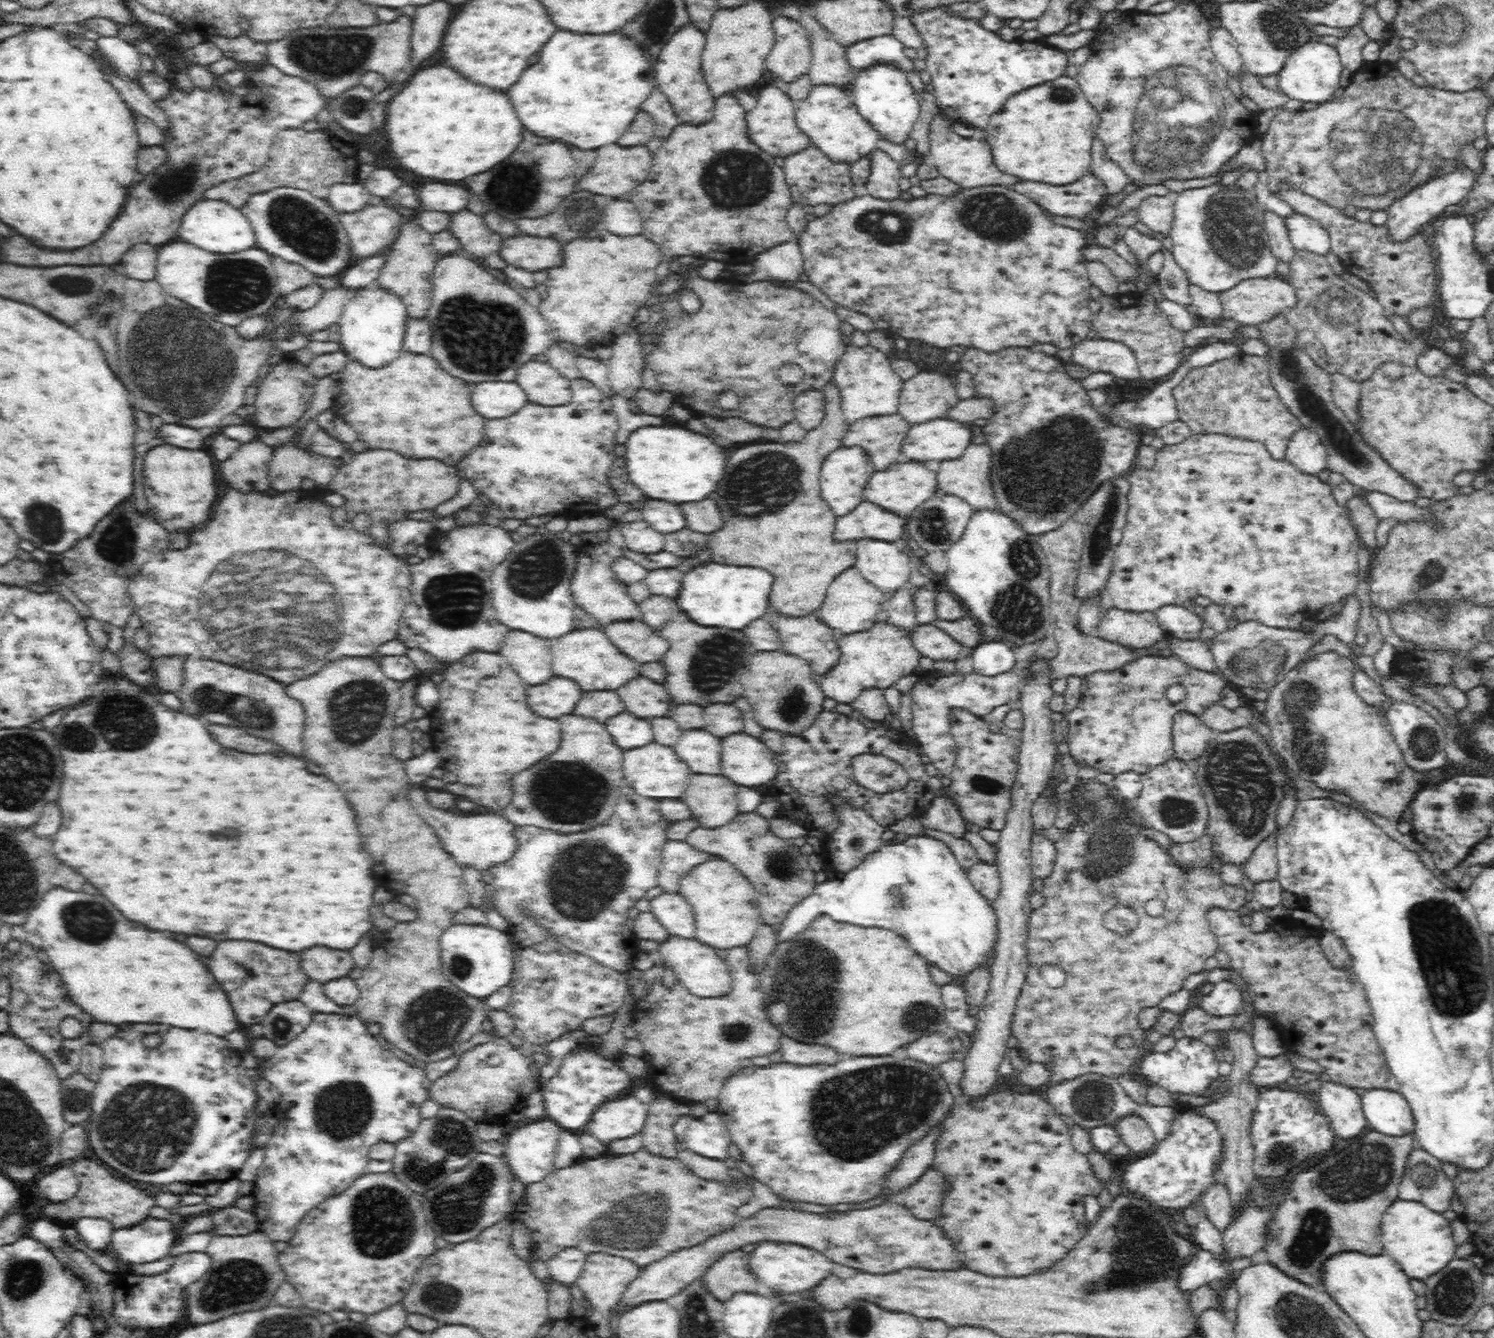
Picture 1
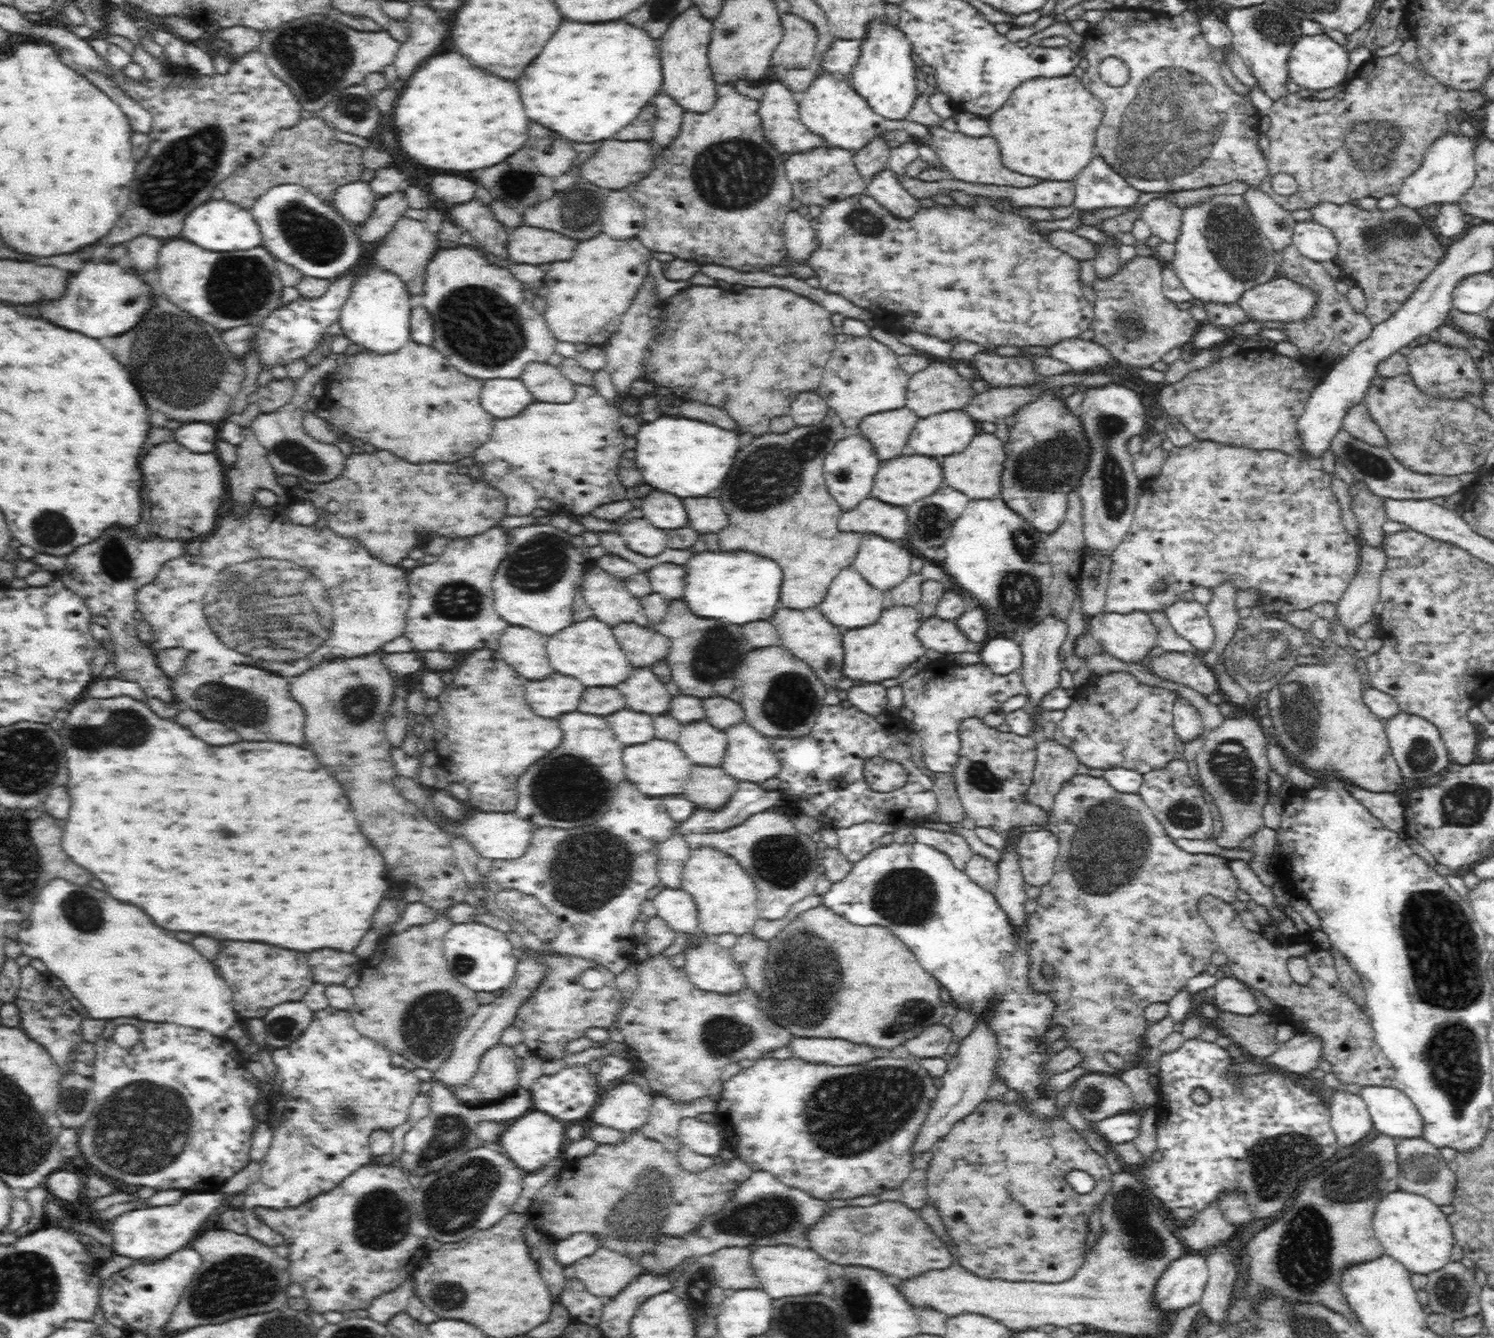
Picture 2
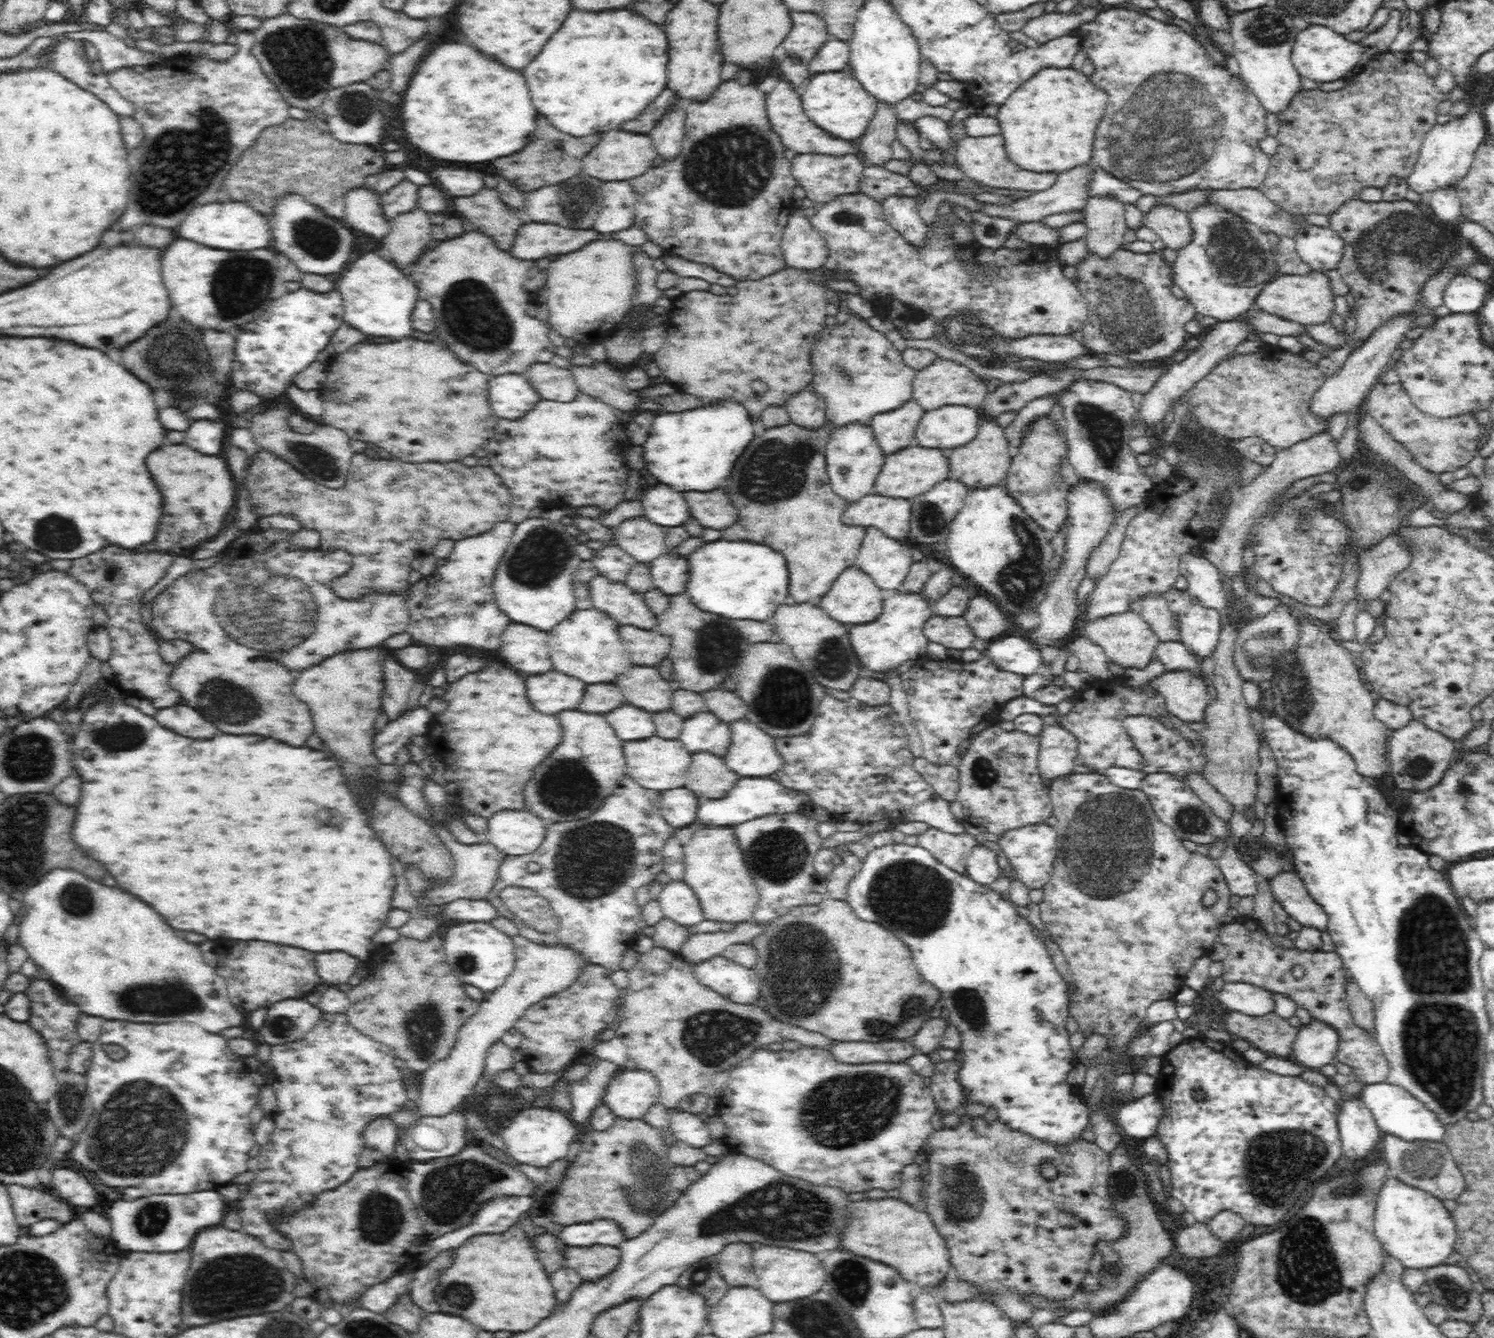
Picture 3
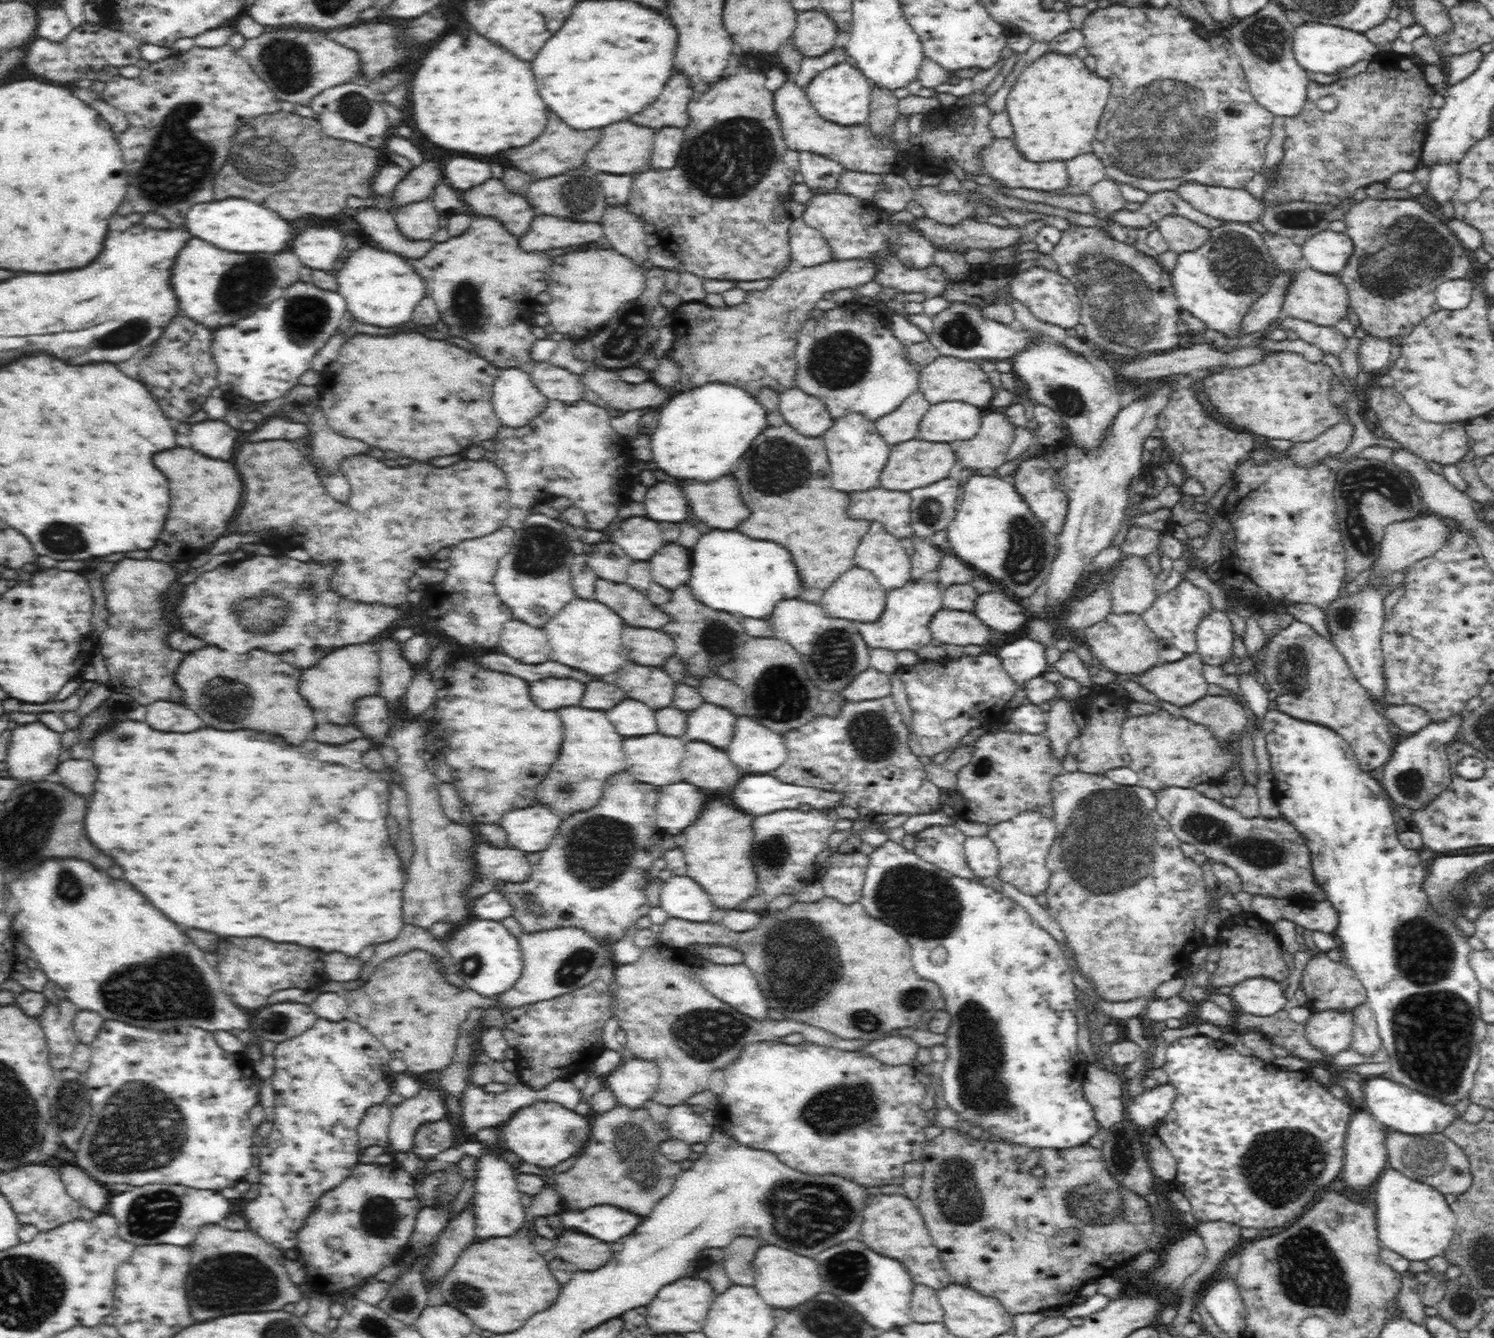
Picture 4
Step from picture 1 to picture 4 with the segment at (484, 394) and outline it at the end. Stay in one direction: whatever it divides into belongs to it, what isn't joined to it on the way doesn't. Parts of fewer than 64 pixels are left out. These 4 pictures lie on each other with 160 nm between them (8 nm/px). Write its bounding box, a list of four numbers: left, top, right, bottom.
[491,369,547,427]

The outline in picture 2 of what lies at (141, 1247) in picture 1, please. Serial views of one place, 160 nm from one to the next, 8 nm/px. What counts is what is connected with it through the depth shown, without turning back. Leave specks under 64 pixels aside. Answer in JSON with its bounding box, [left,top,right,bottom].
[106,1192,230,1260]

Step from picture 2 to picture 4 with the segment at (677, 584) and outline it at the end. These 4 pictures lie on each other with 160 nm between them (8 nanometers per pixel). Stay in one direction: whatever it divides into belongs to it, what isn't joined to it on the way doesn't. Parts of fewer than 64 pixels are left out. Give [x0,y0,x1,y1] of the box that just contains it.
[650,546,690,588]

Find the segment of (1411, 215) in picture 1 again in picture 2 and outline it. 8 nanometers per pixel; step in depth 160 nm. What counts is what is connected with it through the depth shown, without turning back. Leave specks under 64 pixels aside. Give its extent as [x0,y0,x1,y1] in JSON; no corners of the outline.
[1395,137,1477,212]

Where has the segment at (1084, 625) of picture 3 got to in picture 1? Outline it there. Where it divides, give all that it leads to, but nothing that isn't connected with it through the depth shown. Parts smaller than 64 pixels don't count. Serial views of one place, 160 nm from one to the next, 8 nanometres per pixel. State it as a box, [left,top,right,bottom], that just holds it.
[1095,607,1167,649]

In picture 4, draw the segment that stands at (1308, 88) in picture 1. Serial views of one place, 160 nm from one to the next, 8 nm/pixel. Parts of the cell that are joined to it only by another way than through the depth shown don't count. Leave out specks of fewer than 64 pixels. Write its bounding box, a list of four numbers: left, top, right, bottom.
[1293,23,1379,74]

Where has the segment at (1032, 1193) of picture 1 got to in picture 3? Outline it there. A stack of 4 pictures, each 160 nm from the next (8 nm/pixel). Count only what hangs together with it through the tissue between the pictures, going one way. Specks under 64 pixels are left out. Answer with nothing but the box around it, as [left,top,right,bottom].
[925,1116,1122,1295]

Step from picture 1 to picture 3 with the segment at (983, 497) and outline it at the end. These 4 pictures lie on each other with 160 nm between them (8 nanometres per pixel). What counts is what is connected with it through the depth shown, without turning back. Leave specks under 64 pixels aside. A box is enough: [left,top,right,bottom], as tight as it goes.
[945,421,1011,492]

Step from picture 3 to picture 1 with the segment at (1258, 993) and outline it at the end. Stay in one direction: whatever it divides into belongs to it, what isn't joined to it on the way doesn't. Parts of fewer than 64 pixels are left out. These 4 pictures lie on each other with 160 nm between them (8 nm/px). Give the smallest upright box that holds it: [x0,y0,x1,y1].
[1198,981,1242,1017]

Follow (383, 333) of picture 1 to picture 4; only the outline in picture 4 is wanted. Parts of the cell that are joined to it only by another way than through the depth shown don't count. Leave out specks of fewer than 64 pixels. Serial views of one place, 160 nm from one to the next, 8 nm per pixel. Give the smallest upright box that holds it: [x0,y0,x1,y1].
[336,248,426,328]

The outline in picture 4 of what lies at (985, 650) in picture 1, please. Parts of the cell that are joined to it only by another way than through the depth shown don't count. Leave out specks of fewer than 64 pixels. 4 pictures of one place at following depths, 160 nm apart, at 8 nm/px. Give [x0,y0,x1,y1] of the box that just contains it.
[994,633,1046,688]

